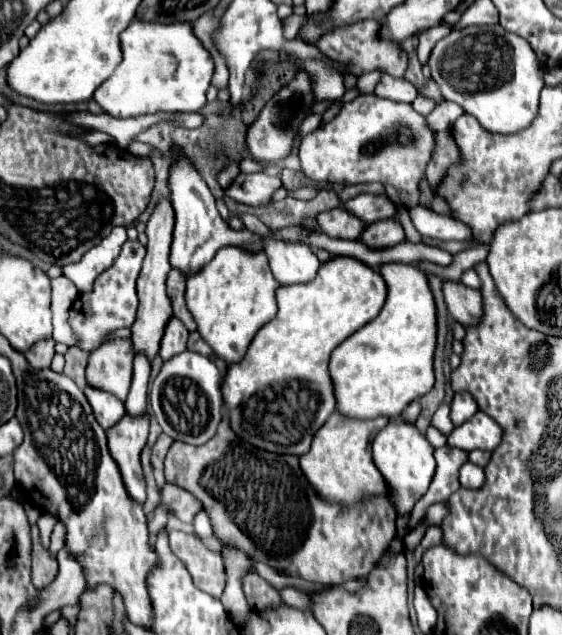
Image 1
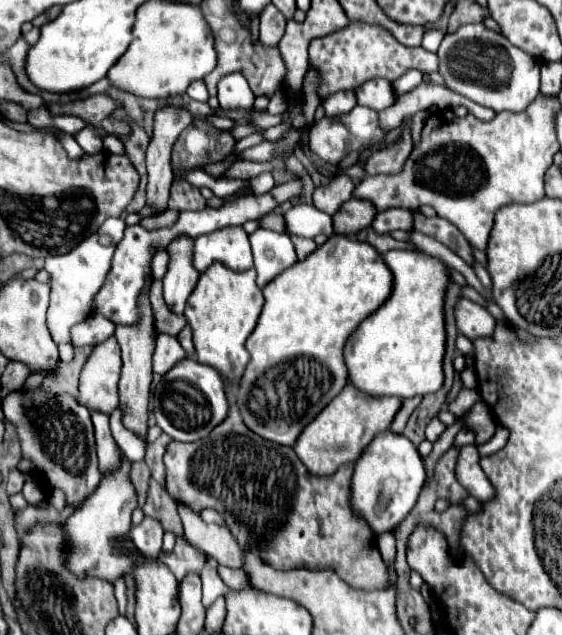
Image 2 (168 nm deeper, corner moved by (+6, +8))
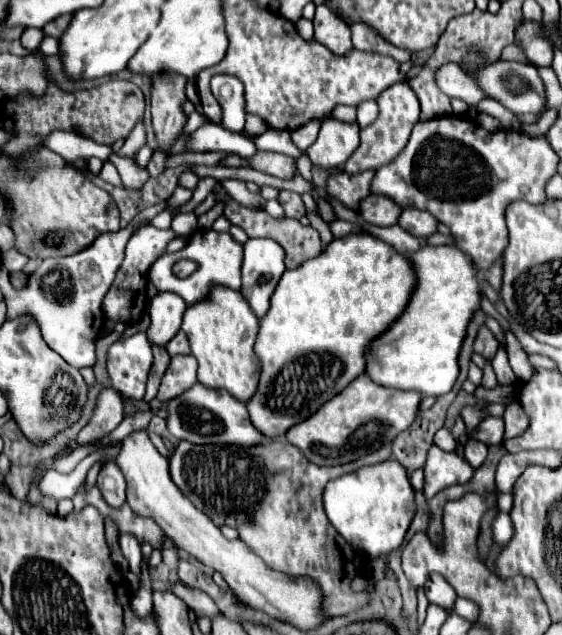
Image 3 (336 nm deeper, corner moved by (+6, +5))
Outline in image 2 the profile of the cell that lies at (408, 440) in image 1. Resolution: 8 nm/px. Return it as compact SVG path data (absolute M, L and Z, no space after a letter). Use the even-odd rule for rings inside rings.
M390 430L382 432L370 442L370 446L356 462L354 476L350 480L350 508L370 526L374 536L394 532L394 528L400 526L408 512L414 508L424 480L424 462L416 446L412 446L408 438Z

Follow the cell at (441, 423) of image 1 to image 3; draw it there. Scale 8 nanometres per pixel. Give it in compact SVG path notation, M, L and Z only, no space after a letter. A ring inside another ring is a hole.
M432 445L432 449L428 449L428 461L426 461L426 471L424 471L426 499L432 499L438 491L450 485L468 483L472 473L474 469L456 453L444 453L438 449L438 445Z

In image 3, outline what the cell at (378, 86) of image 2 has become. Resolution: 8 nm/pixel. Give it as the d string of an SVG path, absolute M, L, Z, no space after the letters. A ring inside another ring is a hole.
M364 101L364 105L358 105L358 123L360 127L368 127L372 121L376 121L378 105L376 101Z

